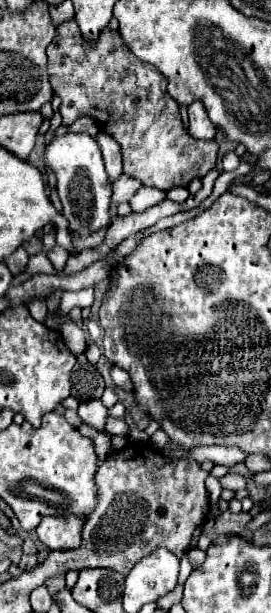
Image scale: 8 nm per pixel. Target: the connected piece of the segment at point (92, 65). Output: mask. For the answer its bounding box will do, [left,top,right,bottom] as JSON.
[48,21,218,191]

